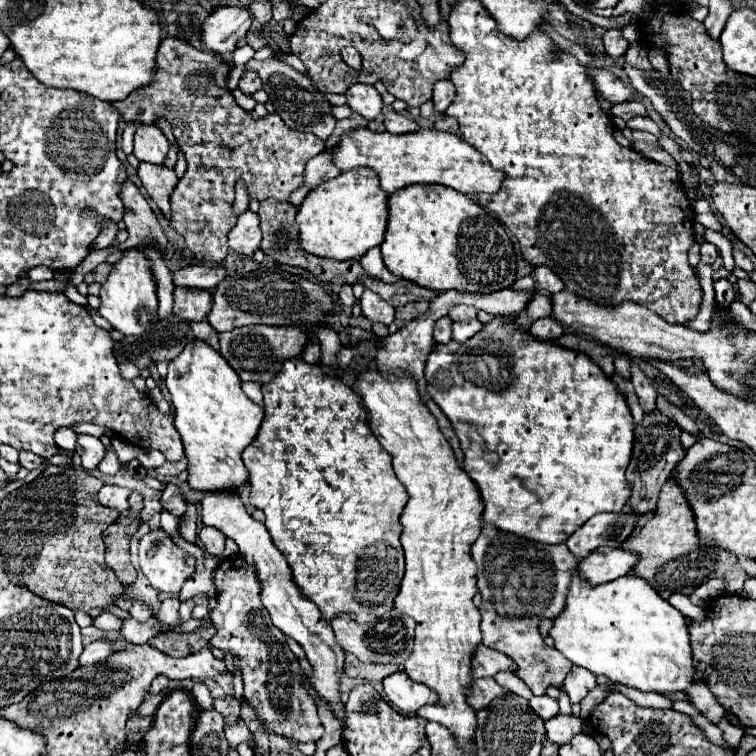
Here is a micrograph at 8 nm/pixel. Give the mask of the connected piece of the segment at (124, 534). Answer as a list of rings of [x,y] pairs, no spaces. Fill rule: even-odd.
[[[120,515],[120,519],[104,531],[106,565],[122,583],[134,583],[136,579],[136,569],[130,563],[130,539],[138,531],[138,525],[140,521],[130,521]]]

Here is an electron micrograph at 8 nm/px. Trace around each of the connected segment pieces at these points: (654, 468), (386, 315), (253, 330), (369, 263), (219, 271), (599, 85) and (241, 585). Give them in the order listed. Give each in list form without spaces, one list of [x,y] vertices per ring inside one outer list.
[[[658,409],[644,415],[644,421],[634,429],[634,451],[630,465],[626,469],[626,479],[632,481],[632,495],[628,499],[630,509],[634,515],[644,515],[646,511],[656,509],[656,501],[660,495],[662,485],[666,483],[668,475],[674,471],[674,467],[684,459],[684,447],[680,443],[680,427],[664,417]]]
[[[364,291],[362,295],[362,315],[366,319],[370,319],[372,323],[384,323],[386,327],[394,321],[394,313],[396,309],[392,305],[388,305],[388,301],[384,301],[382,297],[378,297],[372,291]]]
[[[248,325],[228,333],[220,333],[220,355],[240,375],[242,381],[268,383],[280,369],[284,359],[298,357],[308,343],[310,333],[296,327],[272,327],[272,325]]]
[[[374,247],[372,251],[368,251],[368,253],[360,259],[360,263],[362,263],[364,271],[366,271],[370,277],[374,277],[374,279],[382,279],[384,283],[396,283],[396,281],[398,281],[398,277],[394,277],[394,275],[386,269],[386,265],[384,265],[384,261],[382,261],[382,255],[380,255],[380,247]]]
[[[190,265],[190,267],[180,269],[174,275],[174,285],[196,287],[196,289],[214,289],[224,277],[226,277],[226,269],[222,265],[218,265],[218,267]]]
[[[588,65],[588,75],[592,77],[596,89],[604,95],[606,101],[610,101],[612,105],[616,103],[626,103],[626,101],[634,101],[636,91],[626,87],[614,73],[610,73],[608,69],[600,69],[600,67],[592,67]]]
[[[240,555],[226,557],[214,571],[214,583],[218,591],[218,605],[212,609],[210,619],[218,633],[212,637],[210,647],[240,659],[244,699],[254,709],[260,729],[300,743],[318,741],[324,727],[320,723],[316,703],[304,687],[304,671],[300,669],[298,659],[284,643],[286,635],[272,625],[268,611],[260,603],[260,581],[256,579],[254,569]]]

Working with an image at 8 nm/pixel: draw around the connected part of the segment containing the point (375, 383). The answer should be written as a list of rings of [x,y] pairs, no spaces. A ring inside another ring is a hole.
[[[362,369],[356,377],[354,385],[356,393],[362,397],[362,403],[368,411],[368,425],[380,445],[392,455],[392,467],[396,477],[404,483],[408,491],[408,503],[400,515],[402,535],[400,543],[406,553],[406,575],[402,579],[400,591],[396,595],[394,607],[416,621],[416,637],[414,651],[404,661],[404,671],[412,681],[420,681],[434,689],[440,695],[438,705],[420,707],[416,715],[426,721],[444,723],[456,737],[458,745],[466,745],[474,739],[476,731],[476,713],[466,703],[466,691],[472,677],[472,651],[482,641],[480,633],[480,611],[472,603],[476,595],[476,563],[470,555],[470,547],[474,545],[480,525],[482,525],[482,497],[478,493],[476,483],[458,467],[454,451],[450,443],[438,429],[434,415],[422,403],[422,397],[416,389],[416,381],[404,371],[388,371],[382,373],[378,369]]]

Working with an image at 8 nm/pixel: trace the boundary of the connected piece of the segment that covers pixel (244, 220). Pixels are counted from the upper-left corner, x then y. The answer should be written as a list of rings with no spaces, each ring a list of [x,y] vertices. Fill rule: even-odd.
[[[244,211],[238,215],[238,221],[234,229],[228,233],[228,245],[232,251],[242,255],[252,255],[256,249],[260,249],[262,231],[258,215],[252,211]]]

